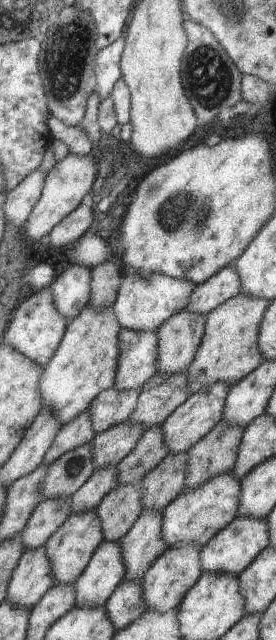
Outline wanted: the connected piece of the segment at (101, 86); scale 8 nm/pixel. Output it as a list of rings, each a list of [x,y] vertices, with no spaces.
[[[119,39],[110,47],[98,50],[95,56],[95,91],[99,102],[111,95],[115,84],[122,79],[120,60],[125,48],[125,40]]]

